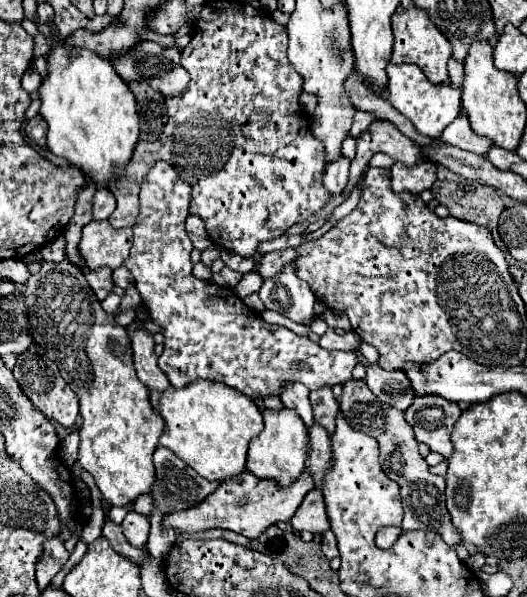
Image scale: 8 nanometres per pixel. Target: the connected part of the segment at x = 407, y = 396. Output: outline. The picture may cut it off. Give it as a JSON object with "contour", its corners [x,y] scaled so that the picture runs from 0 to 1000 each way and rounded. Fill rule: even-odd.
{"contour":[[[700,610],[693,640],[704,657],[719,663],[719,673],[742,677],[753,687],[772,687],[787,667],[787,657],[780,657],[780,640],[765,620],[727,620],[719,610]]]}

